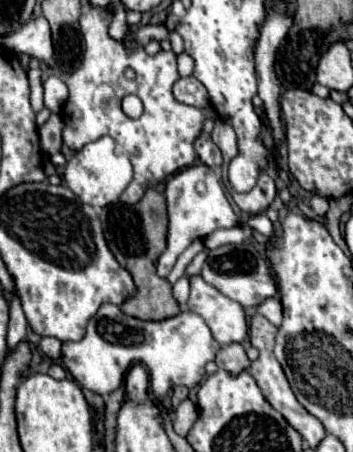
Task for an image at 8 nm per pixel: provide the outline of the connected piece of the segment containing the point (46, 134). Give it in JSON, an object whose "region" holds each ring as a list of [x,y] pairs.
{"region":[[[43,125],[39,127],[39,137],[41,137],[41,149],[49,155],[57,153],[61,149],[61,131],[63,125]]]}

